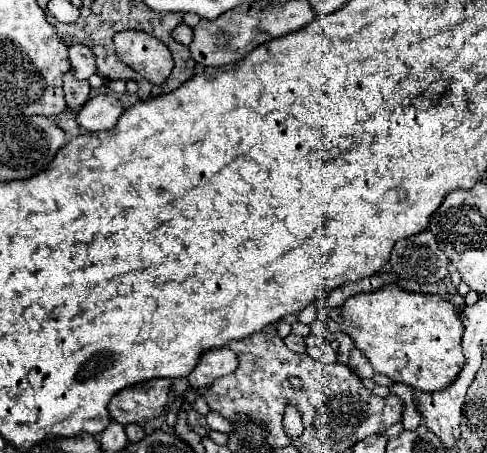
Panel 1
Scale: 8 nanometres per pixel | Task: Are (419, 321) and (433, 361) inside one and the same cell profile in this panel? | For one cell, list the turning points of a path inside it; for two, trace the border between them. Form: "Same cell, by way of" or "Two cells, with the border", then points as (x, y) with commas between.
Same cell, by way of (426, 345)

